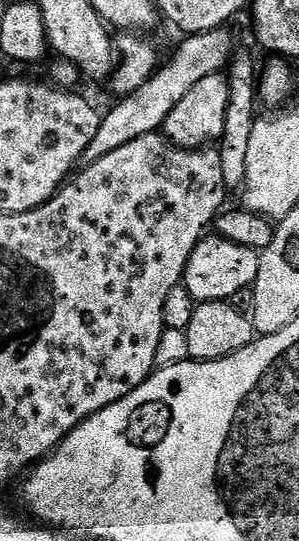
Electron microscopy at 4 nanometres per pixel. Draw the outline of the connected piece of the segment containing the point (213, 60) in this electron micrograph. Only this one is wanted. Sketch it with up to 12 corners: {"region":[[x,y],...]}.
{"region":[[223,27],[183,36],[144,87],[115,100],[81,164],[159,132],[236,49]]}

